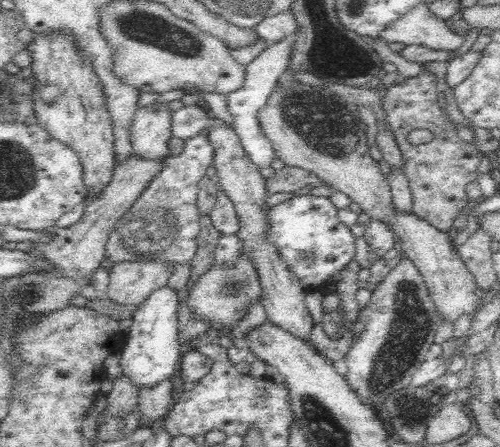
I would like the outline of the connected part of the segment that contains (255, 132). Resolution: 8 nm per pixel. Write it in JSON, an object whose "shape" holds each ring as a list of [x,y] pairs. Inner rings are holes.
{"shape":[[[293,38],[281,39],[268,45],[264,51],[261,51],[248,65],[246,65],[246,77],[241,90],[233,92],[227,96],[229,100],[229,112],[235,119],[235,130],[246,156],[259,168],[268,168],[271,162],[276,158],[272,145],[265,137],[259,123],[259,112],[266,106],[271,94],[273,94],[275,83],[281,73],[289,65],[292,54]]]}

